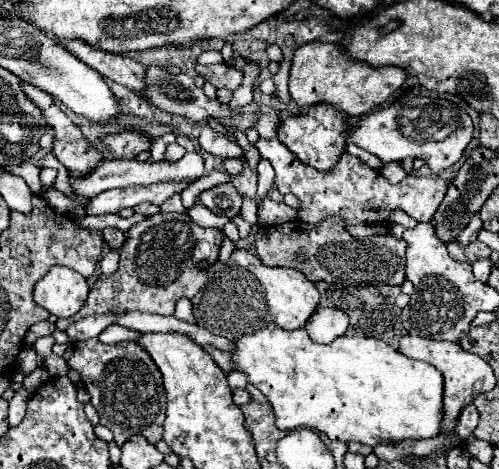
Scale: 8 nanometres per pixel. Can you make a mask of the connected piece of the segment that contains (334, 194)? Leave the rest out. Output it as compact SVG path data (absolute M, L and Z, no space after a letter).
M258 139L256 147L264 159L268 159L276 171L276 187L280 193L294 193L300 199L300 209L298 209L298 219L308 223L310 227L320 227L326 219L338 217L342 219L344 227L352 225L380 225L380 223L390 223L390 213L400 209L414 217L416 221L432 221L434 213L438 211L438 205L442 203L448 183L442 179L434 177L418 177L418 175L408 175L400 183L392 185L380 171L372 169L366 165L362 159L354 155L340 155L338 163L328 169L320 171L316 167L310 167L296 159L284 143L278 139L264 141Z

